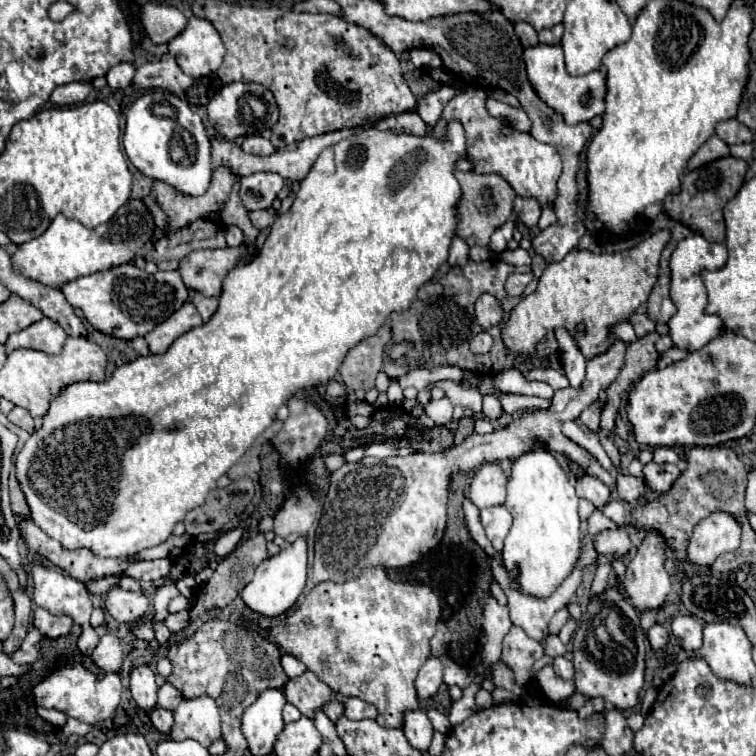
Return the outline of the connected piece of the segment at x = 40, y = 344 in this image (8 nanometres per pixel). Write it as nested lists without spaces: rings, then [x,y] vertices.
[[[44,317],[42,321],[32,323],[30,327],[10,335],[6,341],[6,353],[12,353],[12,349],[34,349],[48,355],[56,355],[62,351],[64,341],[64,329],[56,321]]]

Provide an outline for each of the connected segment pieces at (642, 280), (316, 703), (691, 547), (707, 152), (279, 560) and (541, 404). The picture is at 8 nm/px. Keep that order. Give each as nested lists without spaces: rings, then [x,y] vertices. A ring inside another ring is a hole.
[[[660,229],[626,251],[592,253],[586,249],[576,249],[570,251],[562,261],[548,263],[536,291],[520,299],[520,303],[510,311],[510,317],[502,327],[502,339],[506,347],[516,353],[532,355],[536,343],[548,331],[566,327],[586,359],[604,353],[612,345],[612,341],[608,339],[608,331],[612,331],[616,323],[626,321],[630,313],[634,313],[648,299],[650,289],[654,287],[658,277],[658,259],[668,239],[670,231]],[[580,321],[586,323],[588,337],[576,335],[574,327]]]
[[[306,671],[300,677],[288,679],[284,695],[288,703],[296,705],[302,711],[302,715],[312,717],[316,709],[320,709],[330,699],[332,689],[324,681],[320,681],[312,671]]]
[[[714,511],[704,517],[688,541],[688,559],[694,565],[712,565],[718,555],[740,547],[742,529],[738,519],[726,511]]]
[[[712,135],[712,137],[692,155],[692,159],[688,161],[688,171],[696,169],[696,167],[700,167],[700,165],[704,165],[704,163],[710,163],[710,161],[714,161],[714,159],[720,159],[720,157],[724,157],[724,155],[728,155],[728,145],[726,145],[722,139],[718,139],[716,135]]]
[[[300,537],[294,543],[290,543],[286,549],[282,549],[278,555],[264,559],[256,567],[254,579],[242,589],[240,597],[252,611],[266,617],[276,617],[288,611],[304,591],[306,567],[308,567],[308,545],[306,545],[306,537]]]
[[[502,395],[500,405],[504,413],[516,413],[524,409],[550,409],[548,399],[538,399],[538,397],[524,397],[524,395]]]

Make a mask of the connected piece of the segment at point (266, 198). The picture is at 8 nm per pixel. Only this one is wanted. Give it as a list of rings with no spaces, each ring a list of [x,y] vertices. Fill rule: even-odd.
[[[256,173],[240,179],[240,197],[248,211],[266,209],[278,197],[284,187],[284,179],[276,173]]]

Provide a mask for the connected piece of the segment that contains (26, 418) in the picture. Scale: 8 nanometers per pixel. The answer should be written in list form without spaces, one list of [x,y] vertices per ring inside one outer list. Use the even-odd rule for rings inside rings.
[[[14,407],[14,409],[8,413],[8,419],[10,419],[14,425],[18,425],[18,427],[30,431],[30,433],[34,431],[34,419],[32,419],[32,415],[28,413],[28,409]]]

